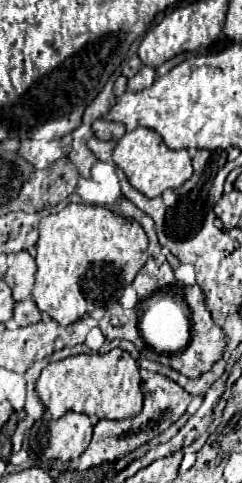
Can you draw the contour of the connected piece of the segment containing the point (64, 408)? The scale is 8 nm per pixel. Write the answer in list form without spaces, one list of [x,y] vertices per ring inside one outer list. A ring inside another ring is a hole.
[[[114,348],[106,354],[68,356],[66,360],[48,364],[36,382],[36,394],[54,420],[70,410],[96,418],[124,420],[138,414],[142,406],[136,360],[120,348]]]

